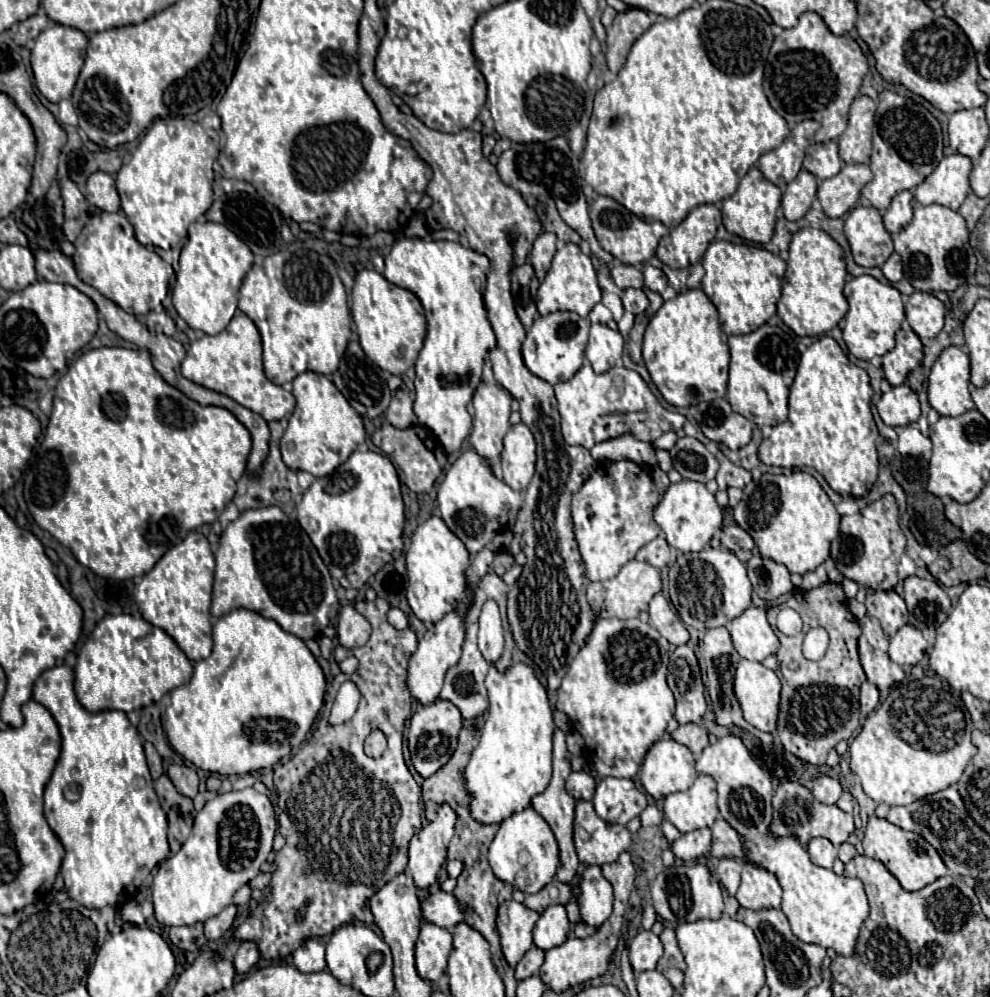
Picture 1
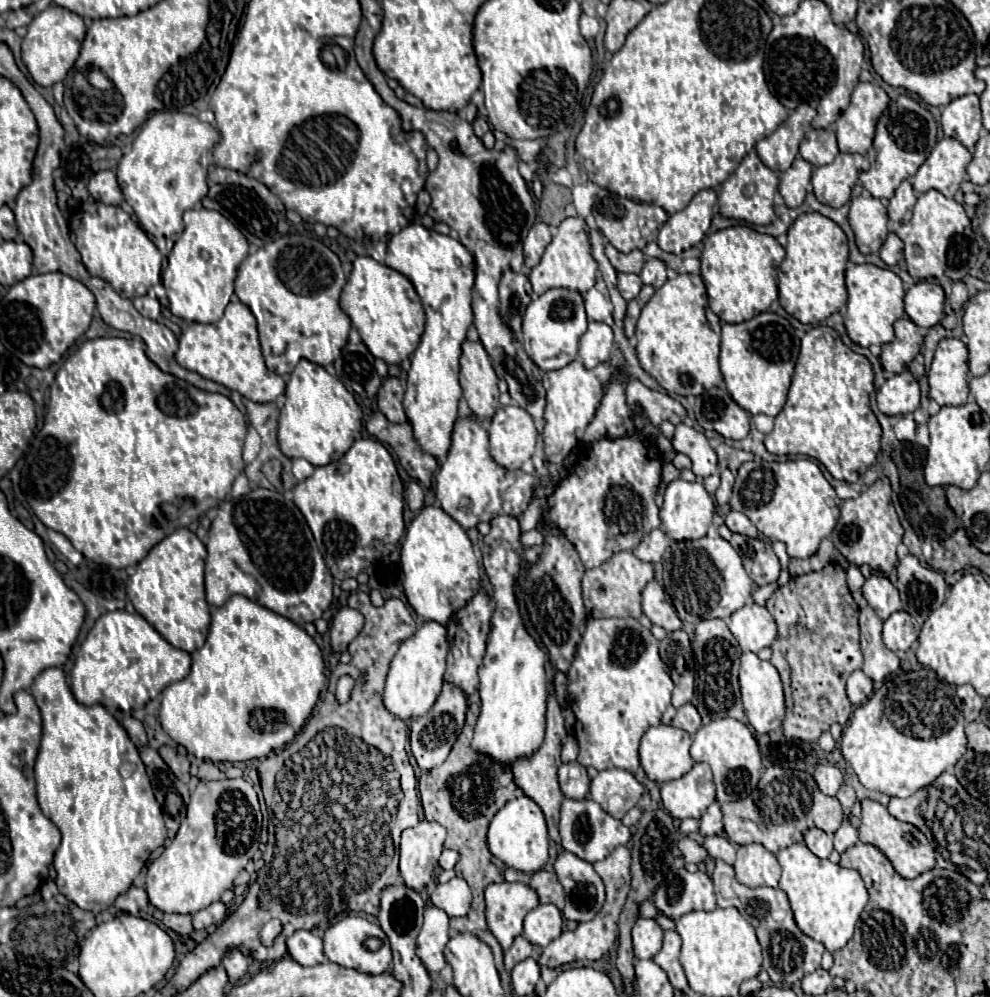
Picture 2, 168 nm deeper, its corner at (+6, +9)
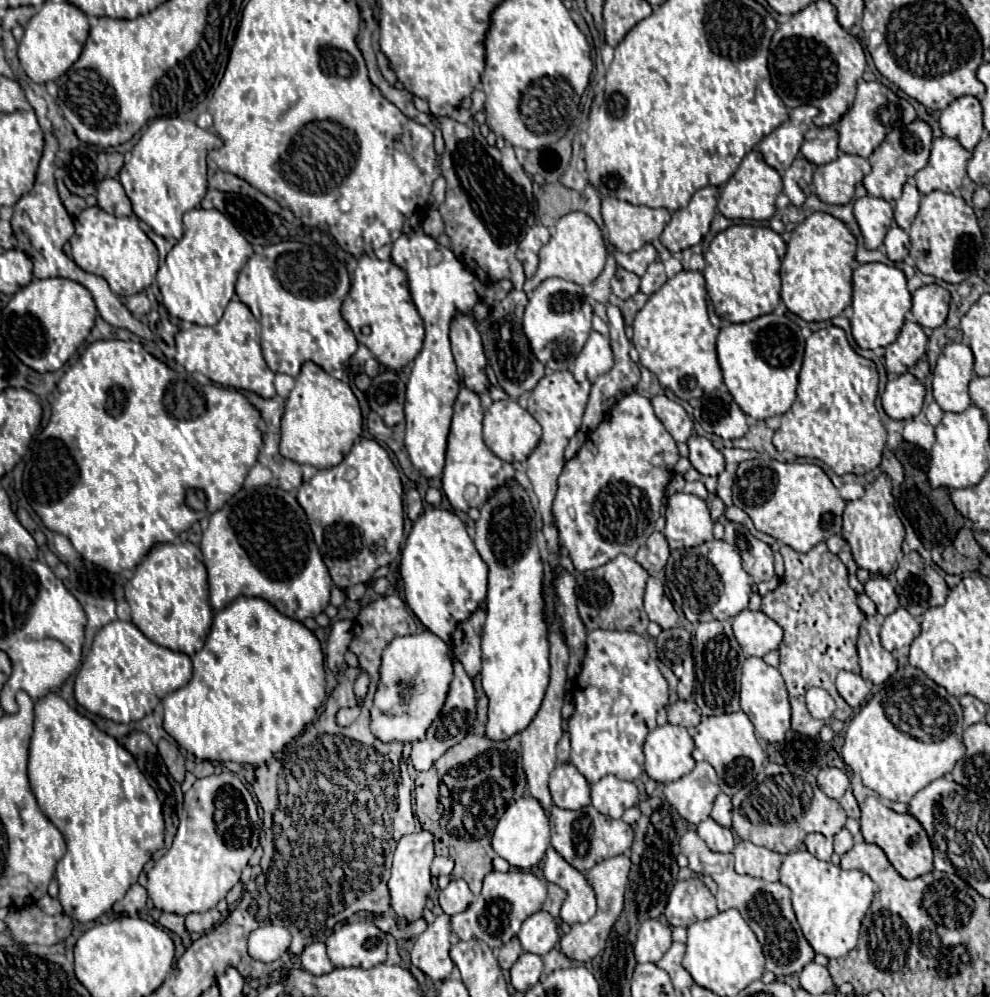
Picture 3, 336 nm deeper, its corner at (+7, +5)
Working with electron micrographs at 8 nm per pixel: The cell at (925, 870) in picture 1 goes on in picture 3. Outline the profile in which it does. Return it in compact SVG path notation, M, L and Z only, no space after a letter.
M869 796L861 804L861 834L865 842L877 844L889 858L889 862L895 866L895 870L911 880L921 874L927 874L933 870L933 848L929 842L927 832L919 824L919 820L911 814L897 814L891 808L883 806L875 796Z

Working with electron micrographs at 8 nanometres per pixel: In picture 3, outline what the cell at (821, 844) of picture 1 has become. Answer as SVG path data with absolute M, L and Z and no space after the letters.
M809 834L805 838L805 846L807 850L817 856L819 860L831 860L831 854L833 854L833 842L829 838L825 838L823 834Z

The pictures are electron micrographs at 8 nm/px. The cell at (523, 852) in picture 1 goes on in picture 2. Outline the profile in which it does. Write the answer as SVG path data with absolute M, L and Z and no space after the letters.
M520 796L516 800L506 802L504 808L496 812L488 826L488 848L490 852L502 860L508 868L520 872L538 872L548 862L548 828L544 822L544 814L540 806L528 796Z

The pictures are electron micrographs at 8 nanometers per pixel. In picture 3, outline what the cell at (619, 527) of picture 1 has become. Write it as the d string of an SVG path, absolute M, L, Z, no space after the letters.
M629 392L613 404L609 416L587 436L579 452L565 462L565 468L559 476L559 490L553 502L553 516L561 536L561 546L567 548L575 570L593 570L619 554L627 554L631 558L637 554L637 550L655 530L665 486L671 480L677 460L677 444L665 426L657 420L649 398L641 396L639 392Z

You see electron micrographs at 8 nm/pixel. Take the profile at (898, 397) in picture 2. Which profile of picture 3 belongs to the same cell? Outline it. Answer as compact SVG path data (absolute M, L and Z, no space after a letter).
M909 372L887 382L887 388L881 396L885 412L895 420L915 418L925 400L925 386Z

